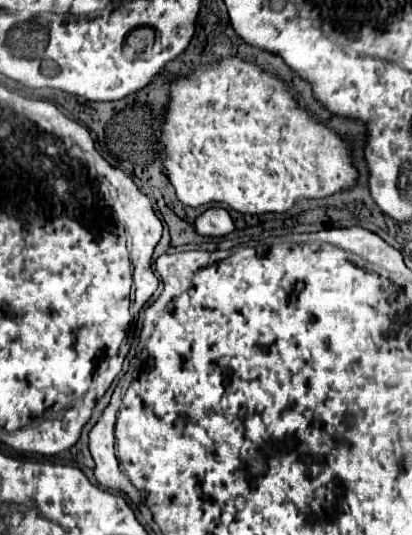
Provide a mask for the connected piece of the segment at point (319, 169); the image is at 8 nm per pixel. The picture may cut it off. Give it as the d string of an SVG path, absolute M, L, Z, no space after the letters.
M237 57L221 59L215 65L201 65L193 75L171 83L171 101L167 107L163 137L165 169L181 203L199 207L205 203L225 203L239 213L283 213L299 199L319 199L355 185L357 171L351 163L351 149L339 151L347 141L325 124L309 121L297 107L289 89L269 77L253 63Z

